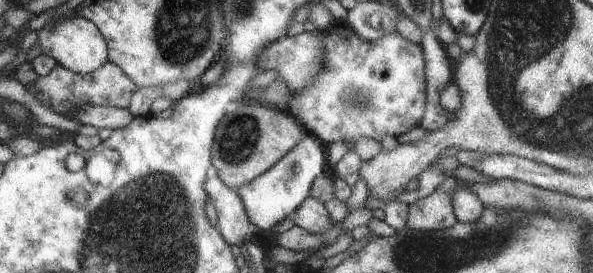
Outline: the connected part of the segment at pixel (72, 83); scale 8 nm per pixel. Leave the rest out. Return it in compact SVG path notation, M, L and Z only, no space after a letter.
M105 61L98 69L90 73L79 74L55 65L47 75L38 76L33 84L25 87L43 106L58 114L68 114L73 107L82 104L107 105L125 109L129 104L131 93L136 84L123 74L123 71L109 61Z

